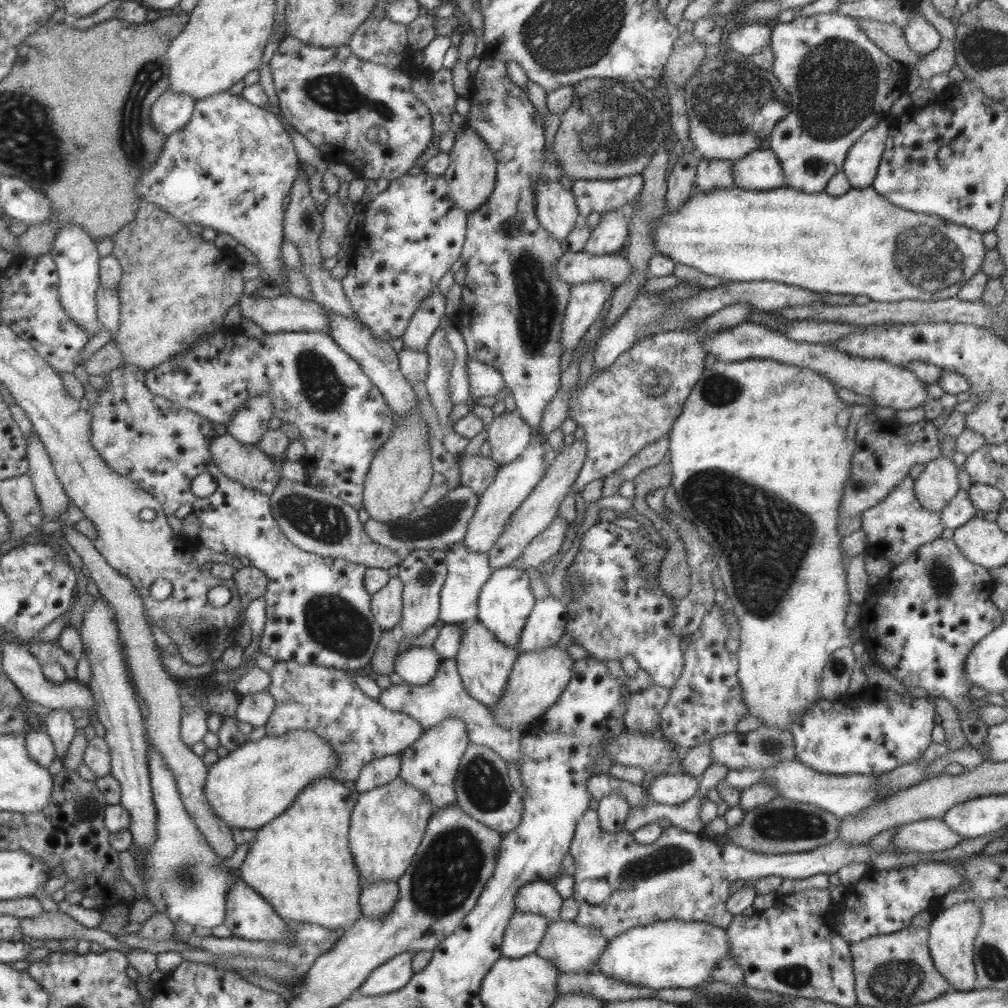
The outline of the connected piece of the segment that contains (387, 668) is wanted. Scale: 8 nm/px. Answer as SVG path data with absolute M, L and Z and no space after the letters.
M399 623L391 630L382 632L378 645L369 661L372 672L377 675L388 675L394 672L393 667L396 661L394 658L396 652L398 652L401 635L403 635L403 632L401 632Z

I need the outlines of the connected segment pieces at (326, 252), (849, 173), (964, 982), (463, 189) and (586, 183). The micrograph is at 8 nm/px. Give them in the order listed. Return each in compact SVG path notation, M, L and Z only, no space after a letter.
M329 194L329 198L322 205L322 219L324 222L318 247L321 256L331 258L336 256L342 247L350 217L344 207L339 205L337 194Z
M890 117L882 118L875 126L863 132L848 150L840 170L845 173L852 187L865 188L872 183L891 123Z
M968 899L956 903L951 907L945 907L937 913L928 924L929 956L935 971L949 983L949 989L953 991L968 991L976 988L976 975L973 965L973 943L979 930L981 915L978 903Z
M465 122L453 129L453 147L449 151L449 164L442 174L453 202L467 214L481 206L494 187L496 177L496 161L484 140Z
M639 174L601 180L572 179L569 186L580 219L591 212L603 214L636 200L641 188L642 176Z

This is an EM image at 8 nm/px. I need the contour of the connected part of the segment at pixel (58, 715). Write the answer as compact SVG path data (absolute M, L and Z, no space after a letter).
M57 708L43 718L44 729L53 745L54 758L60 761L63 760L77 730L73 727L74 720L69 715L69 711L64 708Z

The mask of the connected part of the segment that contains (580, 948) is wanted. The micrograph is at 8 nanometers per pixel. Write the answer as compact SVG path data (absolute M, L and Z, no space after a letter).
M560 918L547 923L541 942L535 954L548 960L557 971L573 974L591 974L597 972L596 958L600 956L607 944L607 939L592 926L579 926L571 921Z

